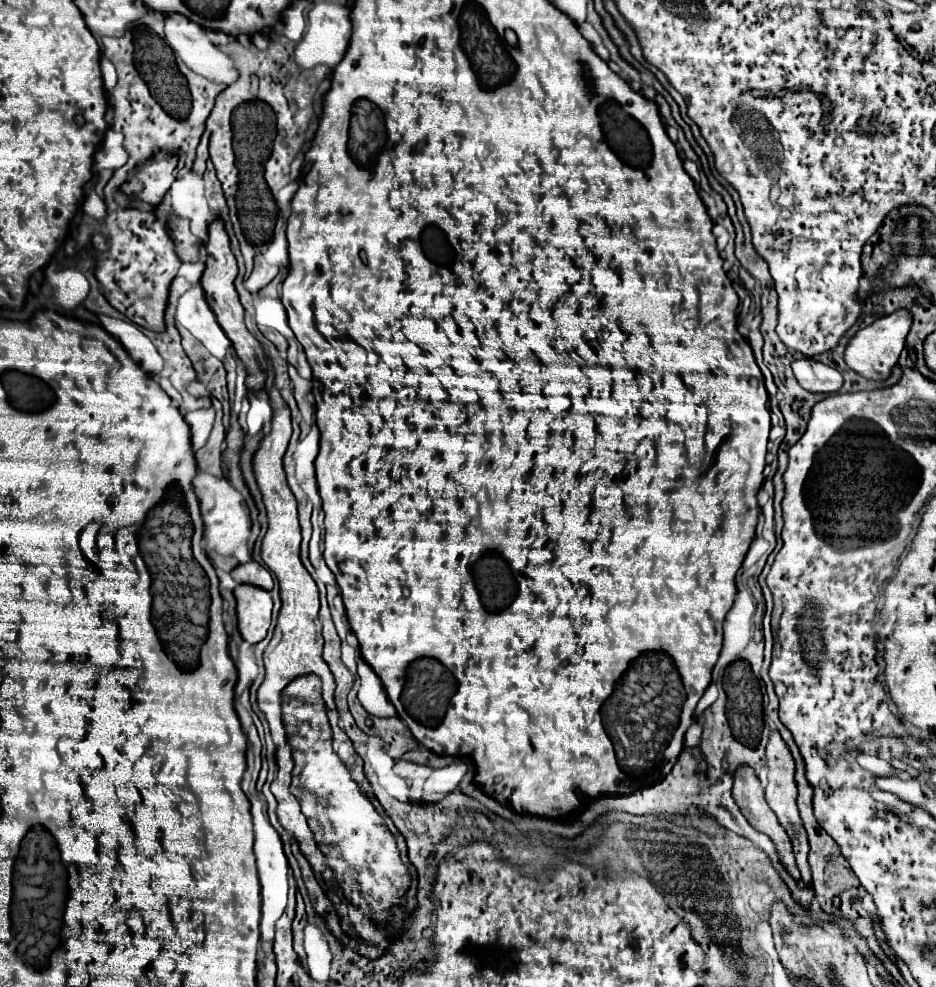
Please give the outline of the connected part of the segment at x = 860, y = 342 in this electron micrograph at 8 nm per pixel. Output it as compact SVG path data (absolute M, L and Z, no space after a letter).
M898 310L886 318L880 318L876 320L874 324L862 328L846 346L844 350L844 360L846 360L846 366L850 370L854 370L856 374L868 378L868 380L886 380L894 368L894 364L898 362L898 356L904 348L904 340L906 340L906 334L910 330L910 324L912 324L912 318L906 310Z

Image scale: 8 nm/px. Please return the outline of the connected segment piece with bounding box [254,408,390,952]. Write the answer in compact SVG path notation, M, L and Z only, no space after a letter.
M284 408L280 412L274 412L272 416L272 434L266 436L260 444L260 450L254 456L254 474L258 480L258 488L262 492L266 510L268 510L268 532L264 536L262 542L262 560L264 564L276 574L278 584L280 584L280 598L282 598L282 610L278 614L278 624L274 628L274 636L272 642L268 644L266 652L264 652L264 666L266 666L266 680L262 682L262 686L258 688L258 706L264 712L268 726L270 726L270 734L274 738L276 744L276 764L278 764L278 774L276 774L276 782L272 784L272 794L278 800L278 820L282 824L284 830L288 830L300 846L300 852L306 856L306 860L310 862L316 880L320 882L320 886L324 888L324 894L332 900L336 914L340 918L340 926L346 934L354 934L360 940L364 940L366 944L374 944L376 948L380 948L382 952L388 950L390 942L386 938L386 930L378 930L374 928L374 924L370 920L366 920L362 916L362 912L358 912L344 896L342 892L338 892L338 888L334 886L334 874L326 864L326 858L322 856L322 852L318 852L318 846L312 838L312 832L308 828L308 822L304 818L304 814L300 812L300 802L298 798L290 792L290 772L292 772L292 752L286 740L286 730L282 724L282 708L280 708L280 696L282 690L298 676L306 676L306 674L316 674L322 682L322 690L324 690L324 704L326 704L326 712L330 718L330 726L332 726L332 734L334 734L334 752L340 756L340 760L348 766L352 778L356 782L368 782L364 772L362 772L362 758L354 752L350 738L346 736L346 732L342 732L342 728L338 726L338 712L334 708L332 698L328 698L328 688L334 688L334 678L330 668L326 666L326 662L322 660L322 648L324 648L324 638L322 638L322 624L318 620L318 586L312 580L312 576L306 572L302 560L300 560L300 524L298 524L298 510L296 510L296 498L292 494L292 490L286 484L286 474L282 468L282 456L288 448L292 436L292 424L290 424L290 410Z

